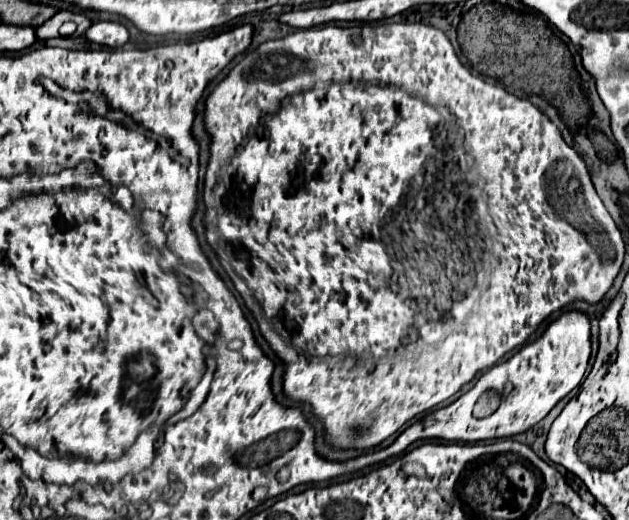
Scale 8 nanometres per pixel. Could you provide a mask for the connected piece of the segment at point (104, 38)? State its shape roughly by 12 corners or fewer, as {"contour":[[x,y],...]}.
{"contour":[[99,21],[87,39],[107,47],[123,47],[129,31],[119,21]]}

